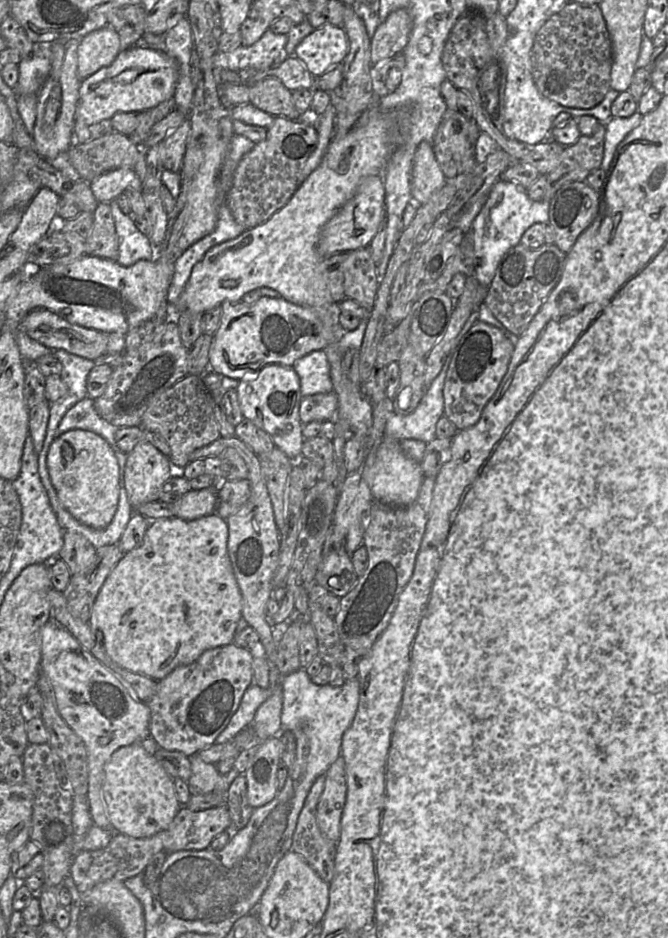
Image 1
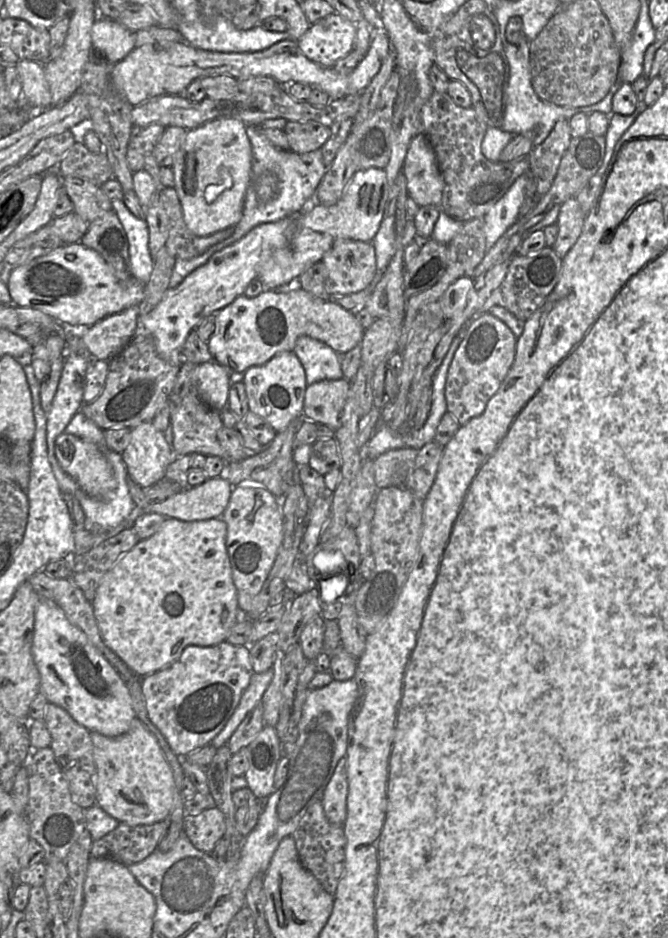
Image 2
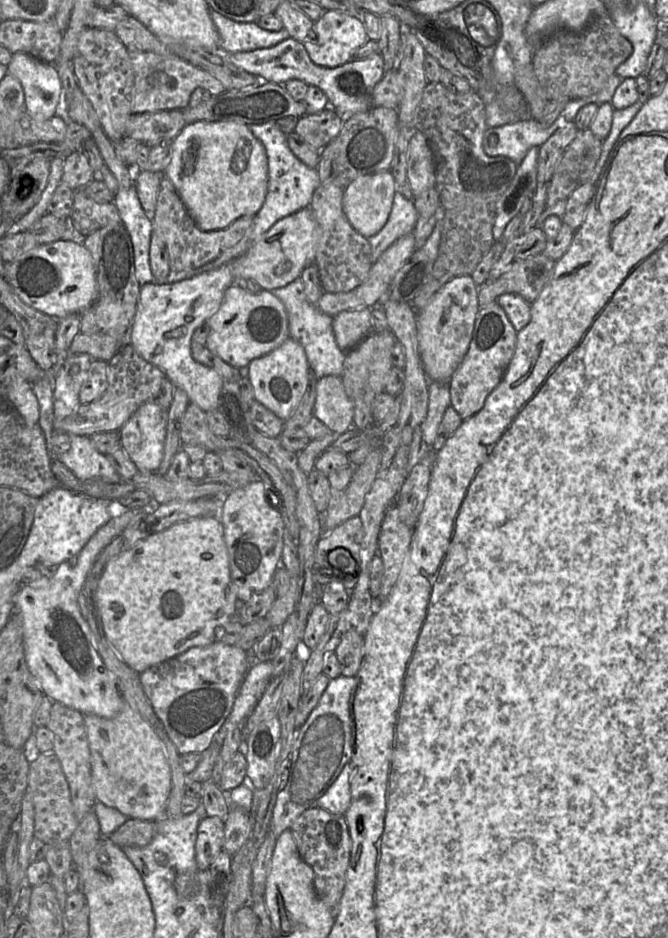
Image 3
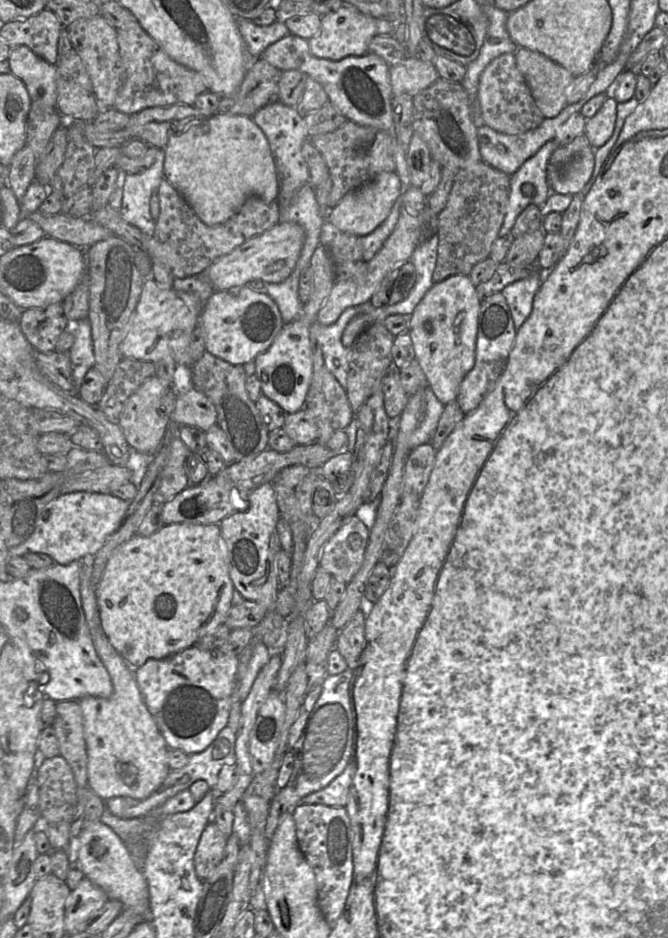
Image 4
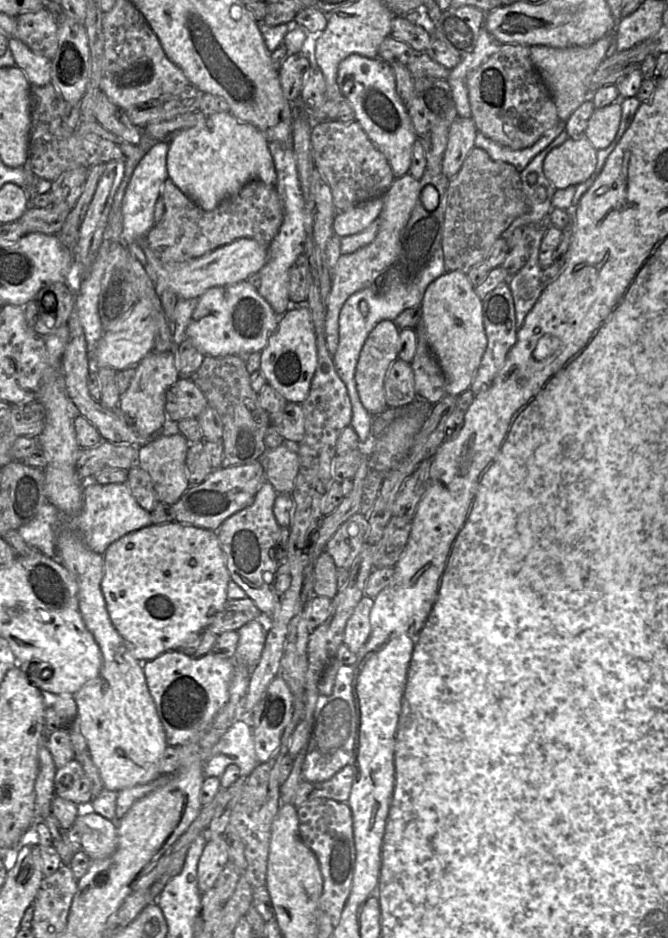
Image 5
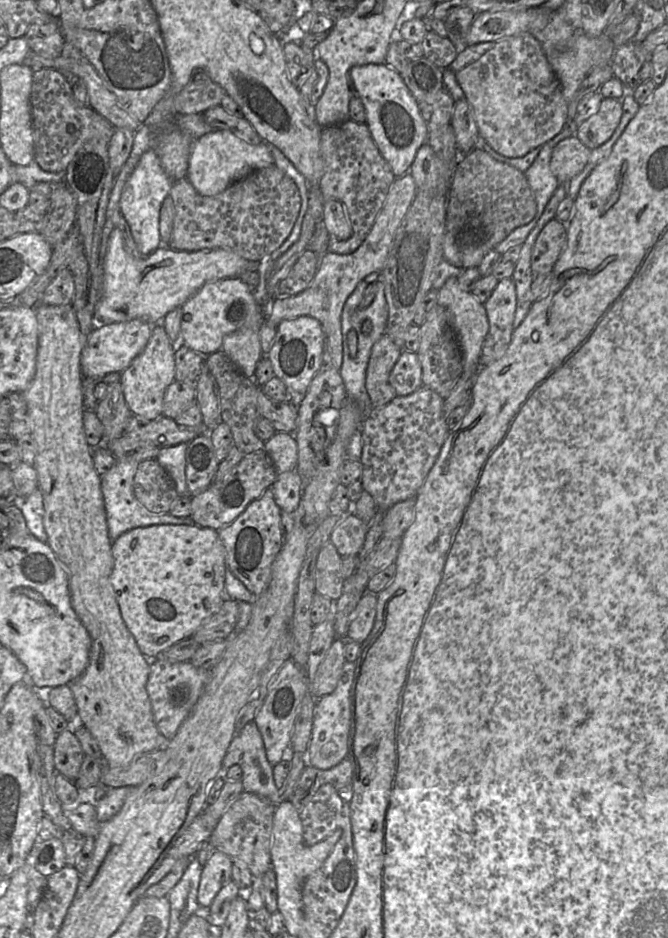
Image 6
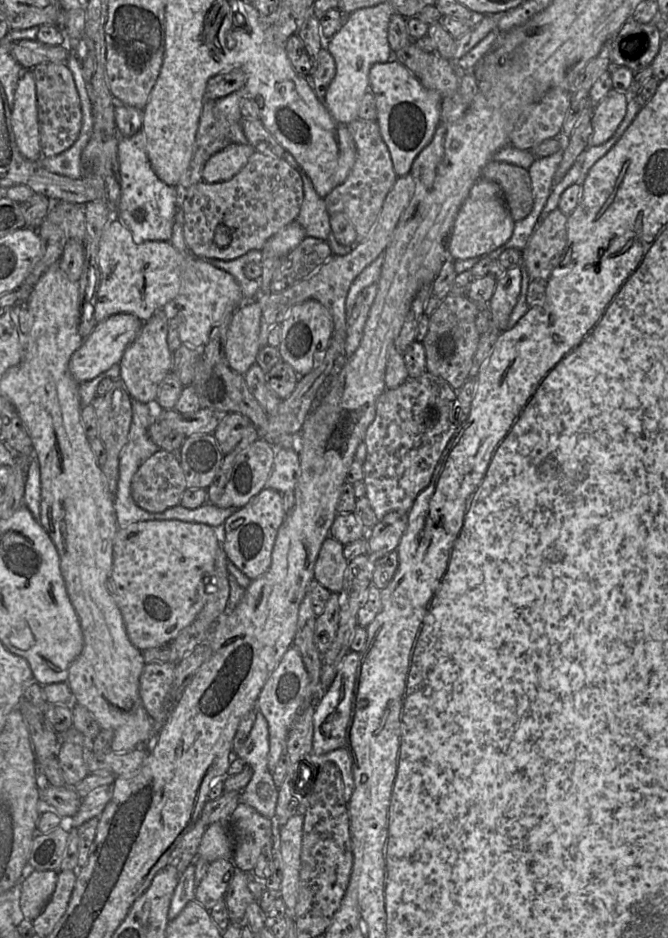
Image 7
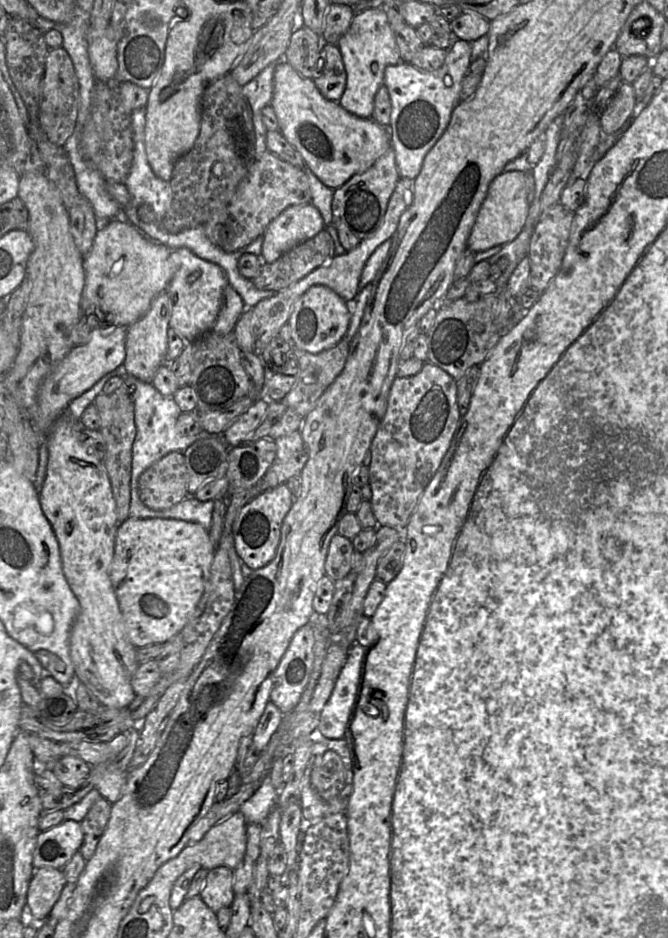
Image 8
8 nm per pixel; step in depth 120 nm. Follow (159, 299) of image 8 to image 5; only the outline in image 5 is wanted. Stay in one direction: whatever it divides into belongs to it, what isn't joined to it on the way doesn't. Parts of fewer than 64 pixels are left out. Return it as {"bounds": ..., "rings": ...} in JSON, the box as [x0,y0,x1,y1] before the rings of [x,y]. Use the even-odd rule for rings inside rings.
{"bounds":[118,351,178,435],"rings":[[[152,351],[137,364],[135,375],[128,389],[120,397],[118,411],[141,435],[159,434],[167,420],[166,393],[178,378],[174,351]]]}

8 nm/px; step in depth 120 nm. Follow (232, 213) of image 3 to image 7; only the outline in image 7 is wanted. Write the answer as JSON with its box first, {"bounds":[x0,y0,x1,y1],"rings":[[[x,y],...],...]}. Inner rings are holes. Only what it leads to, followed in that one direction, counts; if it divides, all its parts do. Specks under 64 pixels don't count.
{"bounds":[202,143,255,183],"rings":[[[231,143],[206,162],[202,173],[203,181],[217,183],[231,179],[247,164],[255,151],[250,143]]]}

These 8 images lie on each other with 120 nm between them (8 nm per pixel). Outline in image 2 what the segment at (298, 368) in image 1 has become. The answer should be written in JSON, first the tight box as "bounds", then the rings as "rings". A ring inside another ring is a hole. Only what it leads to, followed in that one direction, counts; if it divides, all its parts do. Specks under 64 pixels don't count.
{"bounds":[293,336,343,385],"rings":[[[300,336],[293,351],[305,370],[307,385],[343,378],[339,354],[326,343],[309,336]]]}

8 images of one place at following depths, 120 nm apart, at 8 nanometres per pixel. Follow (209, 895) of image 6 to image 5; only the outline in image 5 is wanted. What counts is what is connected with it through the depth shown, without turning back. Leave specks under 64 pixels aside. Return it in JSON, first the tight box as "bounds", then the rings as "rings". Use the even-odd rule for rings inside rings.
{"bounds":[198,836,229,893],"rings":[[[222,836],[208,840],[198,862],[198,887],[202,893],[214,887],[229,861],[227,844]]]}

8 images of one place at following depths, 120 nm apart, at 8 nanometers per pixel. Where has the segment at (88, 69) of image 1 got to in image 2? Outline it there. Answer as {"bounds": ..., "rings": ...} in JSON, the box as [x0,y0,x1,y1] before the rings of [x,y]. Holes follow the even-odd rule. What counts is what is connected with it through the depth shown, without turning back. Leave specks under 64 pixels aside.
{"bounds":[91,17,135,64],"rings":[[[98,17],[91,29],[93,52],[117,64],[135,48],[135,32],[118,22]]]}

